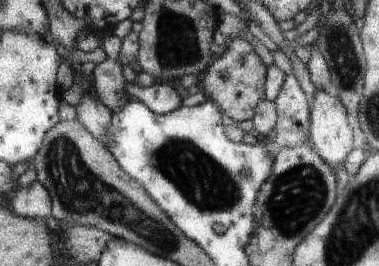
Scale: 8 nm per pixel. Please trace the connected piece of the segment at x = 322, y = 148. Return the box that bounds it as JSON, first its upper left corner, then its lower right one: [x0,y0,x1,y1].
[309,89,353,166]

